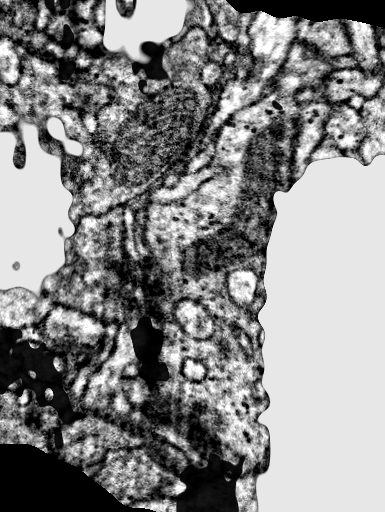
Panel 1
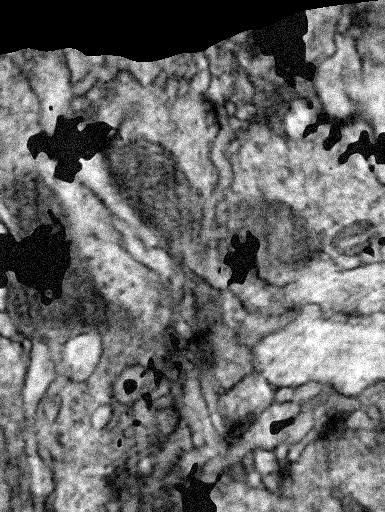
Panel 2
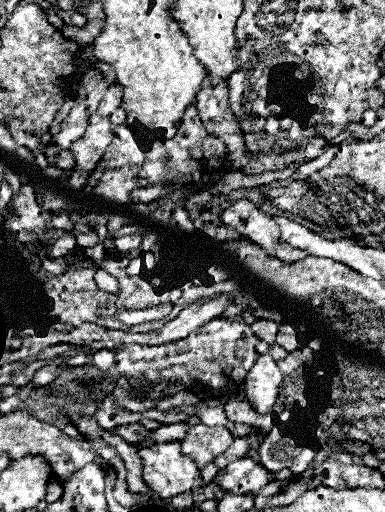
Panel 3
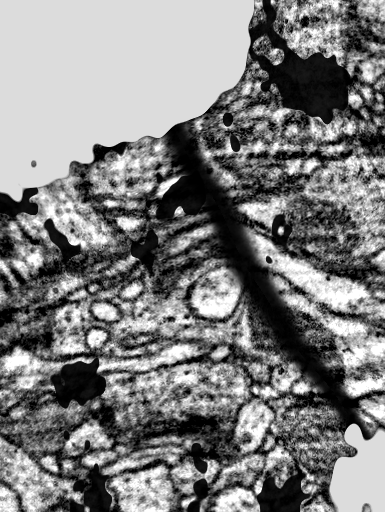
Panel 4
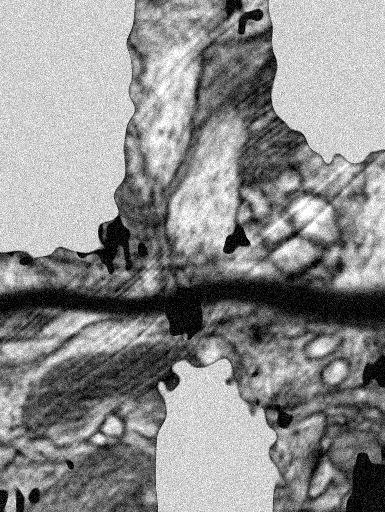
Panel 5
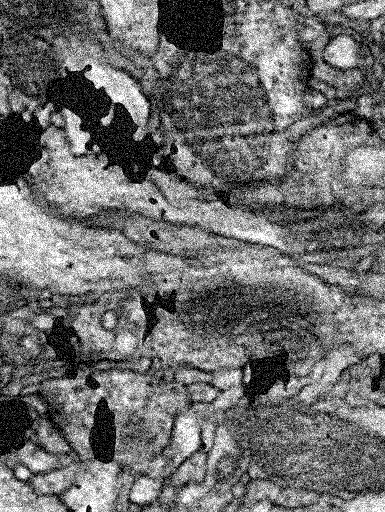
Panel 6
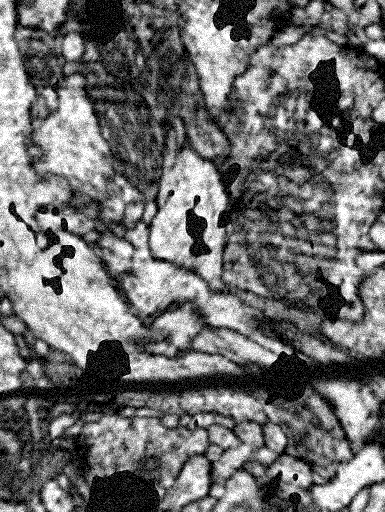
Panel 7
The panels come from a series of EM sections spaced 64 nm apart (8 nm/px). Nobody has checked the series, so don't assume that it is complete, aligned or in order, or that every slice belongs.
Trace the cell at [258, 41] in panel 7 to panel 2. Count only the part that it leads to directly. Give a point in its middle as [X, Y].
[374, 286]

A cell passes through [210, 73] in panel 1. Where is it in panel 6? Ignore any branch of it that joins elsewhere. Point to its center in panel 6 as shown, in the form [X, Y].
[379, 214]

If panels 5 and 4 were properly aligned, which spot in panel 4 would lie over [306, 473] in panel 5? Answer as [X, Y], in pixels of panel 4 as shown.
[118, 421]

